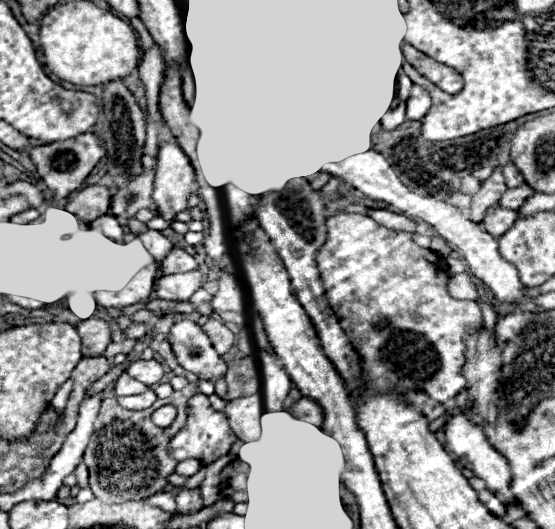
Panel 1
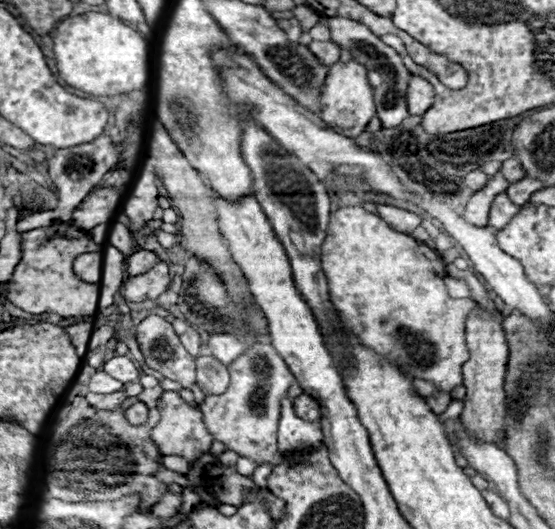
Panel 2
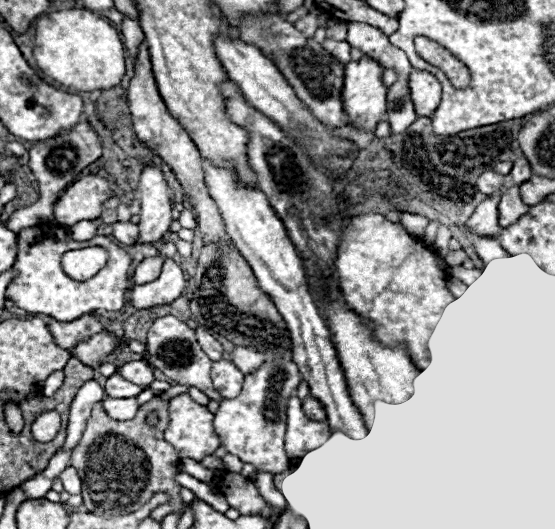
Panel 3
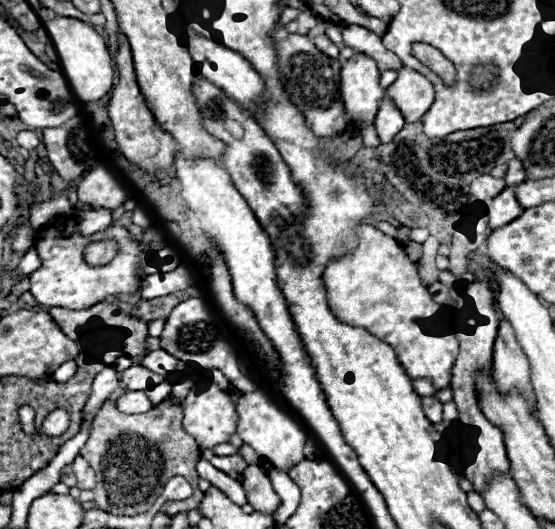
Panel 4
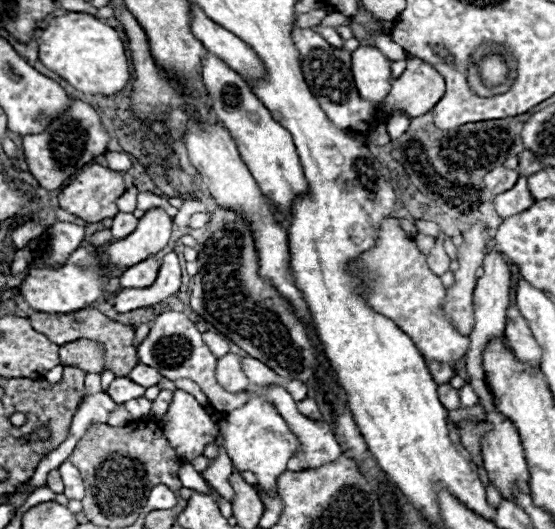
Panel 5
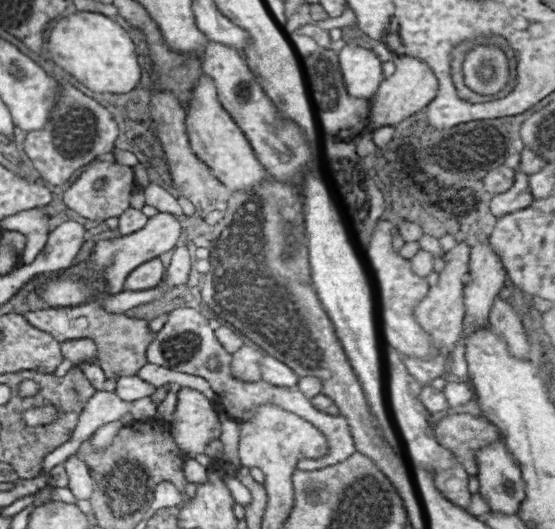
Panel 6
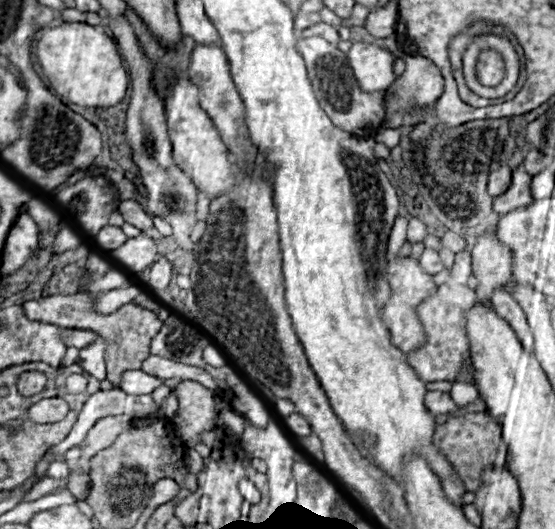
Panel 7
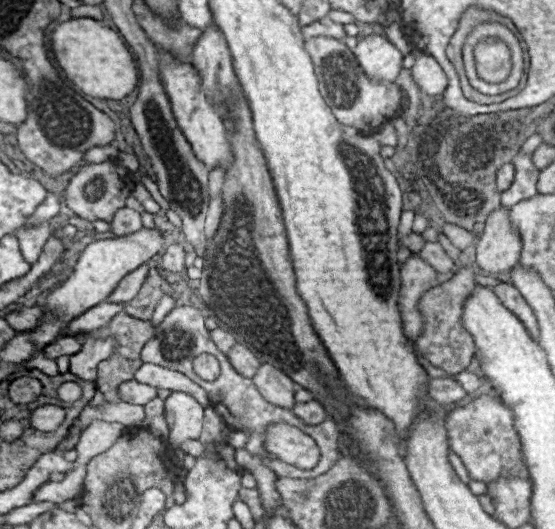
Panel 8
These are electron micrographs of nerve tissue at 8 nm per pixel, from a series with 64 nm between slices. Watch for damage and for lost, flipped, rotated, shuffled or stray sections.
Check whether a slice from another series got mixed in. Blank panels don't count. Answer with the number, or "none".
none

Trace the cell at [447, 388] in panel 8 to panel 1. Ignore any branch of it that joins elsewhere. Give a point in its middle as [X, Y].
[432, 410]

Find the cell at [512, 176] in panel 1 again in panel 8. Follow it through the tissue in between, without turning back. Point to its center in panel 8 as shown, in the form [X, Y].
[543, 156]

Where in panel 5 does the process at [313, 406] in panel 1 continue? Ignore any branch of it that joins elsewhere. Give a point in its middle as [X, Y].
[308, 406]

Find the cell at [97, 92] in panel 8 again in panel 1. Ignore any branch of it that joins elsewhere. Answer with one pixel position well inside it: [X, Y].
[85, 45]

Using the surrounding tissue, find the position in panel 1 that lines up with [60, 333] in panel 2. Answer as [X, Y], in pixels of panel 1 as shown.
[64, 329]

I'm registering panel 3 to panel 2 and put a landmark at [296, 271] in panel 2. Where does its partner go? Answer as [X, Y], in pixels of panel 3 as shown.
[310, 275]

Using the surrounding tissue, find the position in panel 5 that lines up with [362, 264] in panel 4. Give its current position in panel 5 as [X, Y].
[377, 254]

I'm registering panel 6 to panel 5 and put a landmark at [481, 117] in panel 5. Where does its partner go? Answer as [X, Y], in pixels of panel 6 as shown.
[475, 119]

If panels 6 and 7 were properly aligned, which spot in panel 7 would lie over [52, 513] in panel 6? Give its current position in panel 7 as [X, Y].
[49, 511]

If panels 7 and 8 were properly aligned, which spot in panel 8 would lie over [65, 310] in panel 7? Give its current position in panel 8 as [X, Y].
[54, 321]

